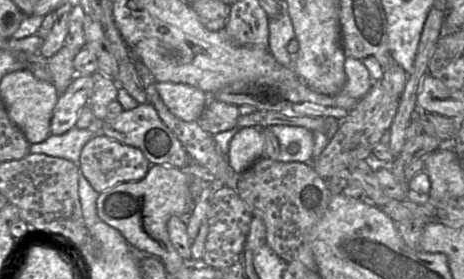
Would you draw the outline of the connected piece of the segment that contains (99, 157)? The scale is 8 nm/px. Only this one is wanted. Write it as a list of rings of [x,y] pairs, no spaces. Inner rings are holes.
[[[96,135],[85,144],[78,163],[80,172],[98,193],[120,183],[143,179],[150,166],[151,164],[139,149],[122,144],[104,135]]]

